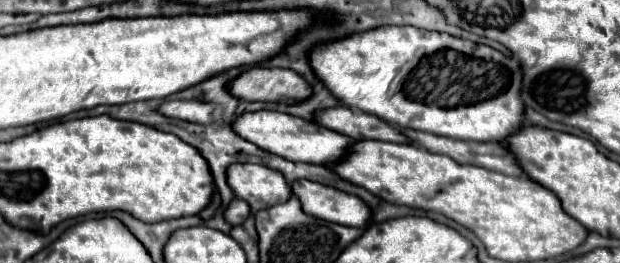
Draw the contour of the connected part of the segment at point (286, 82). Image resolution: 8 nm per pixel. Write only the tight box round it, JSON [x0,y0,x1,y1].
[227,67,309,103]

